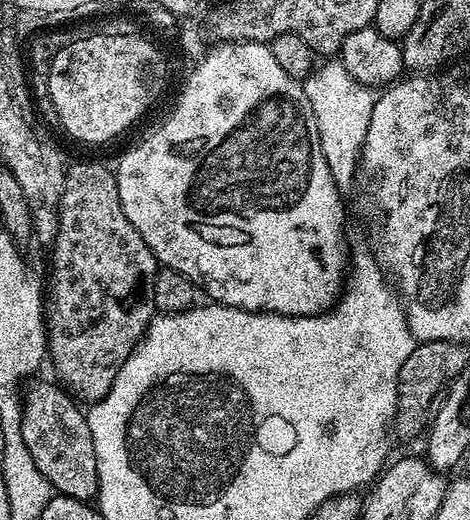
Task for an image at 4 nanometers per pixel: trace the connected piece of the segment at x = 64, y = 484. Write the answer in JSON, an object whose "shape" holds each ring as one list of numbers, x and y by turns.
{"shape":[[58,382,55,383,35,383,31,392,21,399,24,441,37,469,58,494,91,501,99,494,99,470,93,433,87,424,84,408,79,408,74,403,76,400]]}

